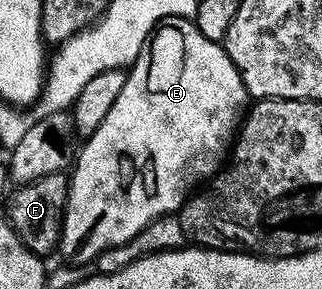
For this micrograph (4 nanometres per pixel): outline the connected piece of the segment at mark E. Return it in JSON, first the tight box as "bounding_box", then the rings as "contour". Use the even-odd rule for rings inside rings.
{"bounding_box":[57,17,248,265],"contour":[[[167,17],[160,21],[155,32],[151,34],[143,52],[140,53],[135,64],[130,66],[125,79],[125,87],[121,87],[121,95],[117,95],[113,107],[109,107],[105,119],[101,119],[97,131],[93,131],[93,135],[82,142],[83,150],[80,153],[78,150],[77,156],[74,158],[73,168],[70,170],[67,182],[67,202],[63,208],[63,226],[61,227],[61,235],[57,246],[58,252],[60,254],[63,252],[67,256],[64,258],[69,259],[72,265],[91,265],[95,257],[101,255],[107,249],[129,243],[129,239],[133,239],[133,235],[137,235],[137,231],[141,231],[141,227],[153,223],[153,219],[174,214],[182,209],[183,202],[187,200],[192,192],[191,185],[197,184],[198,181],[204,180],[203,182],[206,182],[220,172],[221,166],[224,164],[225,158],[228,156],[239,132],[248,105],[247,88],[244,87],[237,67],[229,59],[227,50],[223,48],[220,42],[205,39],[205,35],[201,35],[201,31],[196,27],[194,20],[186,17]]]}

